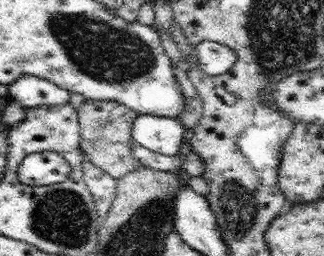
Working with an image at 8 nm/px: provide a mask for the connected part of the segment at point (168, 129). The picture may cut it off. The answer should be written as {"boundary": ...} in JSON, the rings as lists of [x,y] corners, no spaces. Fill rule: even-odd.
{"boundary":[[[139,113],[131,130],[134,142],[160,154],[175,156],[184,142],[185,128],[179,118]]]}

